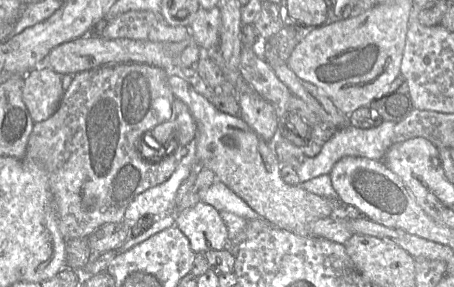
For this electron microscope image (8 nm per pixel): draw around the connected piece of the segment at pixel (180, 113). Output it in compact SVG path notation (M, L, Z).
M175 98L171 117L149 130L146 135L150 135L163 145L166 151L165 155L167 155L176 147L186 147L194 141L196 123L186 104Z

